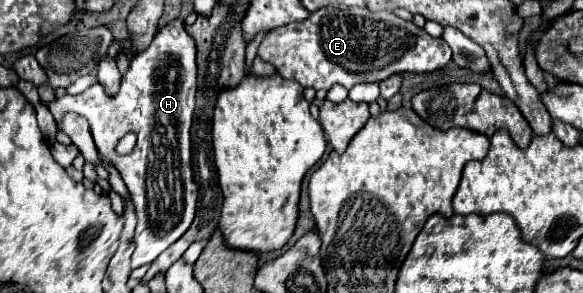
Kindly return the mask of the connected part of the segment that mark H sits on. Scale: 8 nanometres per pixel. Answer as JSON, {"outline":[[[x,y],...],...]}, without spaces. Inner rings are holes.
{"outline":[[[173,20],[167,26],[163,26],[151,46],[143,50],[143,54],[137,54],[131,60],[131,68],[123,76],[121,90],[115,98],[109,98],[101,84],[93,84],[83,94],[77,96],[63,96],[59,100],[47,102],[45,106],[51,110],[57,124],[68,111],[77,112],[89,120],[89,128],[93,134],[93,142],[99,150],[99,156],[105,164],[113,166],[119,176],[123,178],[131,200],[135,204],[137,212],[137,228],[135,228],[135,252],[131,260],[131,268],[139,268],[143,264],[151,264],[163,250],[167,250],[173,242],[177,242],[187,228],[191,226],[195,218],[195,206],[197,206],[197,186],[193,180],[193,164],[191,164],[191,122],[193,122],[193,110],[195,110],[195,92],[197,92],[197,66],[195,66],[195,40],[185,32],[185,26],[181,20]],[[135,132],[137,134],[137,146],[131,154],[117,154],[115,146],[123,134]]]}

